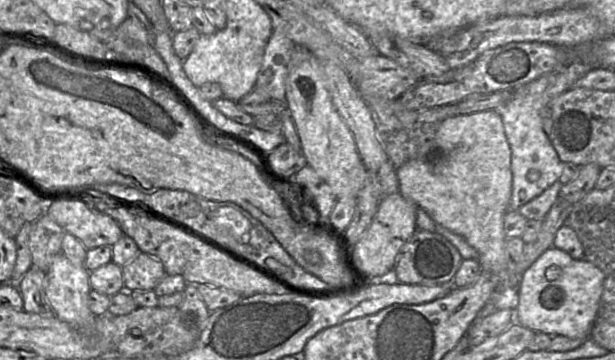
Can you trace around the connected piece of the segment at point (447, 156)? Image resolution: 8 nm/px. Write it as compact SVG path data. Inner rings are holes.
M399 98L386 100L386 99L369 99L367 101L370 111L373 113L374 121L376 122L377 130L380 135L385 151L387 153L388 161L395 167L396 176L398 179L398 189L403 197L414 203L418 209L424 210L432 220L448 229L449 231L462 236L470 246L472 246L478 253L477 260L479 261L481 271L488 272L497 278L502 278L502 287L500 290L493 291L490 299L481 309L478 314L479 318L485 318L497 309L516 309L518 305L518 291L511 288L511 281L508 273L507 254L506 254L506 235L504 232L504 217L510 210L510 202L512 196L512 170L511 170L511 149L507 141L502 118L497 110L486 110L476 112L473 114L459 115L456 117L449 117L449 108L440 106L435 108L424 108L418 110L408 110L404 108Z

